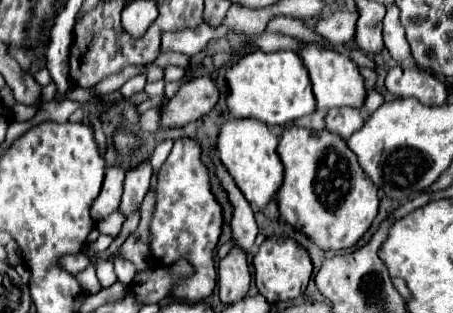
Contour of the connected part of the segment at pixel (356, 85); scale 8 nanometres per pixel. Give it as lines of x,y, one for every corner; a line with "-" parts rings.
306,42
304,48
298,52
302,58
308,76
312,80
312,90
316,96
316,106
320,110
330,110
330,108
342,108
342,106
362,106
366,90
364,90
364,78
358,70
358,66
348,58
346,52
334,50
334,48
324,48
316,42

